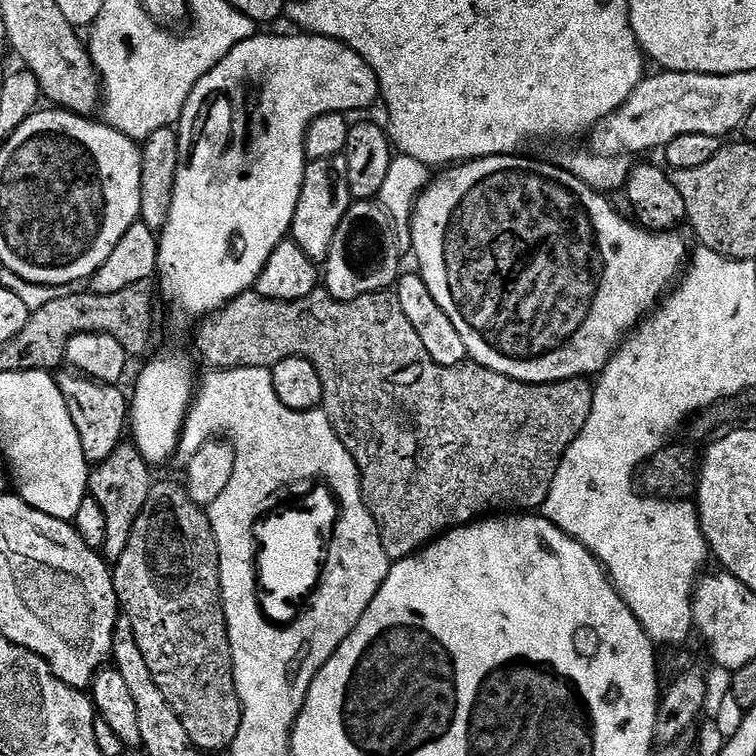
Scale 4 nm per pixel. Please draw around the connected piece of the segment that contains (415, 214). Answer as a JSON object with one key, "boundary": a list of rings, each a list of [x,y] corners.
{"boundary":[[[520,155],[487,156],[481,160],[466,160],[455,166],[445,167],[441,171],[444,173],[437,180],[435,177],[416,199],[412,209],[411,251],[416,254],[416,260],[420,263],[420,277],[426,282],[426,286],[430,286],[434,302],[438,302],[442,310],[446,310],[446,318],[454,322],[454,330],[458,330],[462,342],[466,342],[468,360],[471,363],[486,366],[486,370],[494,370],[498,374],[506,374],[506,378],[531,384],[562,382],[578,376],[592,378],[603,372],[613,352],[624,343],[636,325],[661,303],[662,297],[681,275],[690,248],[684,245],[682,237],[676,236],[680,234],[675,231],[650,232],[631,219],[623,220],[612,209],[612,204],[608,201],[611,199],[607,195],[586,186],[567,168],[555,168],[552,164],[527,160]]]}

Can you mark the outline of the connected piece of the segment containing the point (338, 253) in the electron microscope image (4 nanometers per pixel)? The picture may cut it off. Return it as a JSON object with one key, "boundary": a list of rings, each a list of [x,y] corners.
{"boundary":[[[370,200],[353,202],[346,210],[338,230],[334,230],[334,242],[330,242],[330,254],[322,261],[322,284],[335,300],[362,298],[362,294],[391,289],[401,275],[402,251],[396,245],[392,222],[379,203]]]}

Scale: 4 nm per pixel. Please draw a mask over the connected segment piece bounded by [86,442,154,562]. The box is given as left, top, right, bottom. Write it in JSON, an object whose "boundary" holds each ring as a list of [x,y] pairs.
{"boundary":[[[121,442],[108,458],[87,473],[87,491],[96,499],[98,506],[102,506],[102,514],[106,514],[106,542],[102,549],[105,560],[115,562],[122,558],[126,542],[130,542],[134,522],[138,522],[138,514],[142,514],[146,498],[150,498],[154,483],[152,472],[153,469],[144,461],[135,444]]]}

